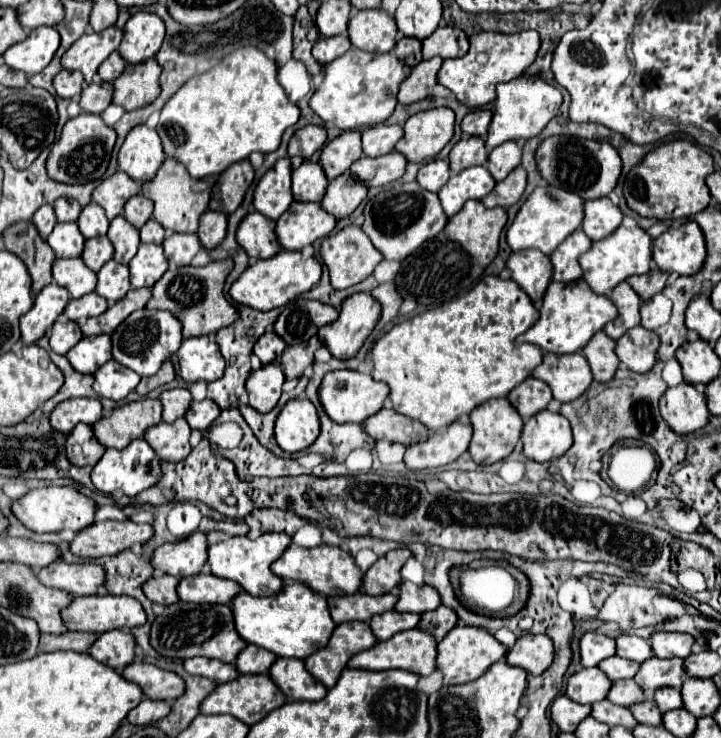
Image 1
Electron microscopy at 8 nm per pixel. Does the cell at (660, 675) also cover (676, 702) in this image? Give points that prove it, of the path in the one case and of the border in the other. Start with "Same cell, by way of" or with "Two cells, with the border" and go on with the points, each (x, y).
Two cells, with the border (652, 697), (653, 693), (657, 689), (666, 686), (681, 689)

